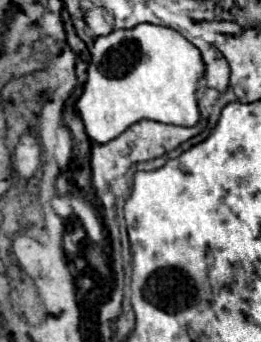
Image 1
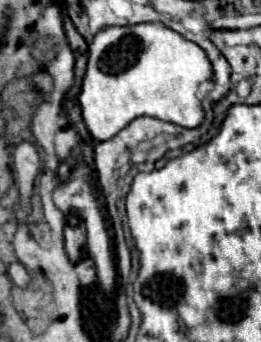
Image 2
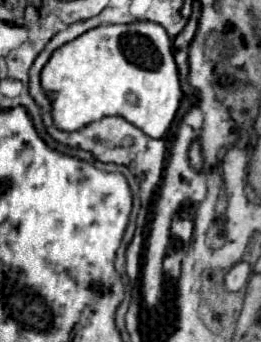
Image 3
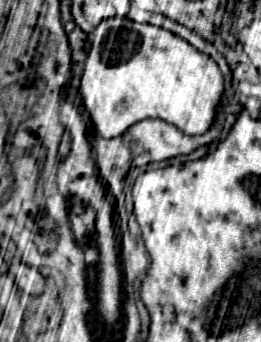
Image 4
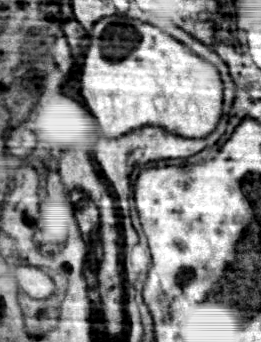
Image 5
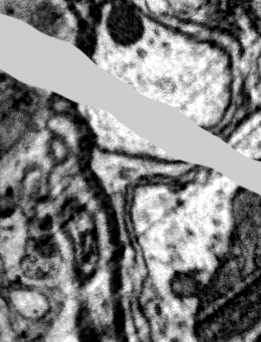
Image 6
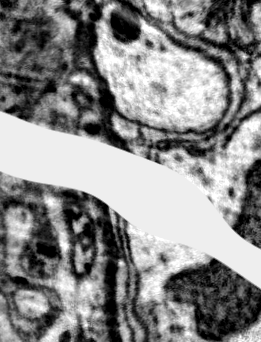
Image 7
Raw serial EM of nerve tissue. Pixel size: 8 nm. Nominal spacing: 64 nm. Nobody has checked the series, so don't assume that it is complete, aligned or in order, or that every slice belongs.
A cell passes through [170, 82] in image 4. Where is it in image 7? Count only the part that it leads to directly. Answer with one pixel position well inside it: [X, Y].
[151, 82]

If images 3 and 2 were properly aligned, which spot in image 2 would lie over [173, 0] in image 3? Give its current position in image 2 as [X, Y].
[87, 0]

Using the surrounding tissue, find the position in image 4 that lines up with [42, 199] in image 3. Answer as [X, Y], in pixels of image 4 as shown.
[218, 199]

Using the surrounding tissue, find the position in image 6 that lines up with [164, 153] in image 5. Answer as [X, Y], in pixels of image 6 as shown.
[155, 172]

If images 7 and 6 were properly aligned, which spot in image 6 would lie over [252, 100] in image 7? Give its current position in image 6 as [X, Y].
[250, 102]

